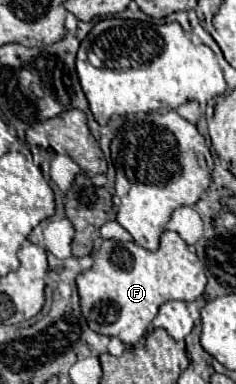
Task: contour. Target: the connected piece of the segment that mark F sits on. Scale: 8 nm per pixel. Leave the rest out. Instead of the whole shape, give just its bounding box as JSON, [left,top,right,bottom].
[77,232,205,344]

